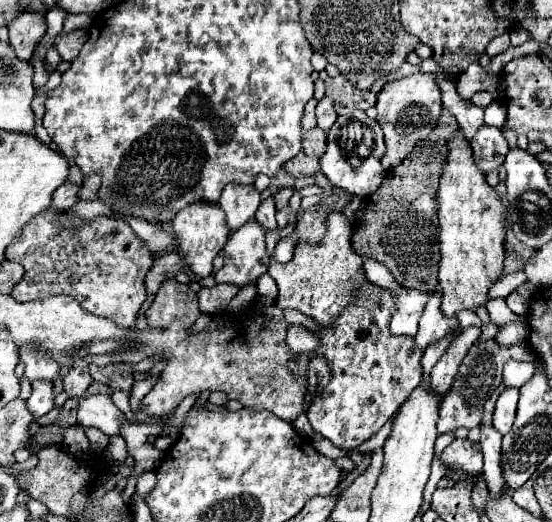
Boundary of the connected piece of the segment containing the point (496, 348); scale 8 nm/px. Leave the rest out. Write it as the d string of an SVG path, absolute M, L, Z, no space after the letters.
M478 338L472 348L468 350L468 354L464 356L460 370L454 378L452 388L448 390L448 394L442 398L442 406L440 406L440 418L438 418L438 432L450 432L458 426L464 428L476 428L482 420L482 408L486 402L486 392L488 398L490 394L498 388L500 380L502 380L502 366L506 360L516 360L524 362L536 361L536 354L529 345L516 344L514 348L504 348L500 346L496 340L482 340Z

